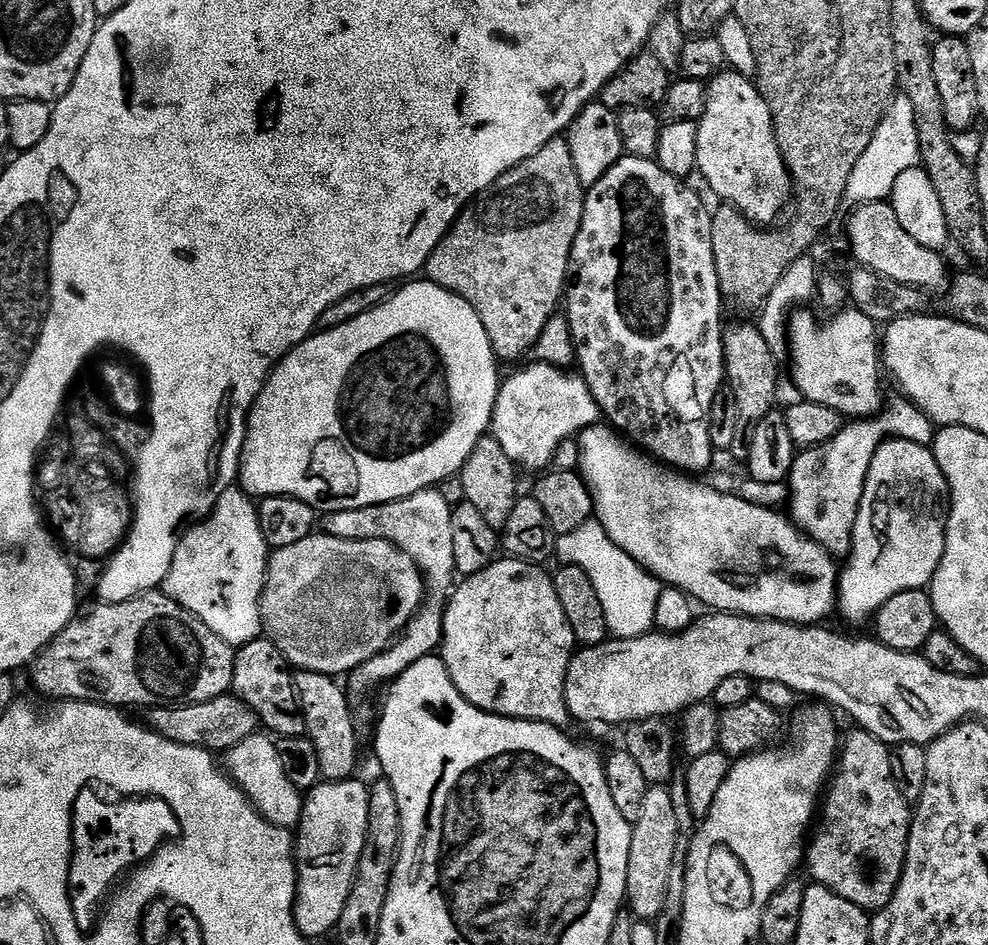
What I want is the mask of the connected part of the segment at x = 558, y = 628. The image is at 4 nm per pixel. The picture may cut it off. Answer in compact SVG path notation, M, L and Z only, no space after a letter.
M497 558L478 574L463 577L455 585L451 595L447 597L444 609L444 638L438 652L450 674L450 678L454 682L454 686L458 686L462 698L469 700L475 708L481 708L483 712L492 712L496 716L509 716L515 720L537 720L543 724L564 726L564 723L569 723L570 720L568 707L564 701L566 674L578 645L574 638L574 630L570 630L570 622L566 622L566 613L562 610L562 602L558 602L558 592L554 590L552 576L549 573L544 573L544 570L541 565L527 564L524 560Z

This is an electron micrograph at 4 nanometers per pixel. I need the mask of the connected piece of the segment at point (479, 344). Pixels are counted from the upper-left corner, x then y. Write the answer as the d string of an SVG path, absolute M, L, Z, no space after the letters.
M416 282L405 283L401 292L400 289L393 291L385 304L354 318L354 322L346 322L346 326L338 326L334 330L317 331L307 340L303 340L272 369L263 390L260 391L260 397L252 403L252 410L246 416L248 433L244 436L244 453L240 456L238 484L249 496L289 496L306 502L320 514L358 510L401 500L410 494L418 494L424 488L436 488L443 480L449 480L463 468L474 446L478 446L478 442L484 439L492 427L492 411L496 395L500 392L502 375L496 369L498 361L486 334L486 326L482 326L482 318L478 318L474 306L437 284L412 283Z

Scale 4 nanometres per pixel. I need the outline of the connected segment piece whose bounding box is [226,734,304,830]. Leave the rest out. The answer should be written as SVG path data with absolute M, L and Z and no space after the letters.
M257 734L246 738L246 742L238 742L238 746L228 751L226 760L227 775L244 791L252 807L261 816L279 828L292 830L299 825L304 809L302 792L292 785L290 778L286 778L286 770L282 770L282 758L278 754L273 737Z

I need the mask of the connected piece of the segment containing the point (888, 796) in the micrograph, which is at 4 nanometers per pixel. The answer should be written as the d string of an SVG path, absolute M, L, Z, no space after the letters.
M863 730L855 731L845 740L843 737L842 747L838 752L838 763L831 773L830 783L822 800L822 815L806 848L806 868L808 864L808 872L813 876L811 879L815 883L829 888L863 912L875 914L891 902L900 885L908 853L908 832L912 829L914 812L910 801L902 798L894 782L892 748L874 738L874 734Z

